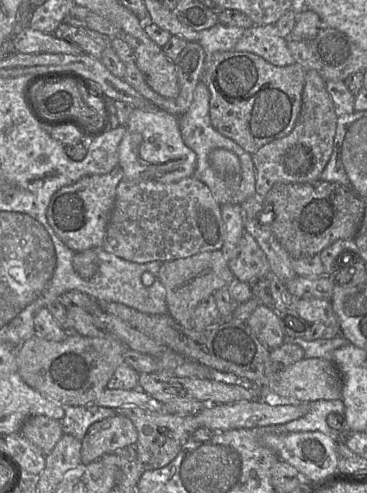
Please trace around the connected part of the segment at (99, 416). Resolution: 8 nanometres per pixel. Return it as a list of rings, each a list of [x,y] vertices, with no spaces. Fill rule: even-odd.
[[[95,403],[84,406],[62,406],[65,415],[60,420],[64,434],[74,436],[81,441],[88,428],[105,418],[115,415],[115,410],[109,407],[102,407]]]

